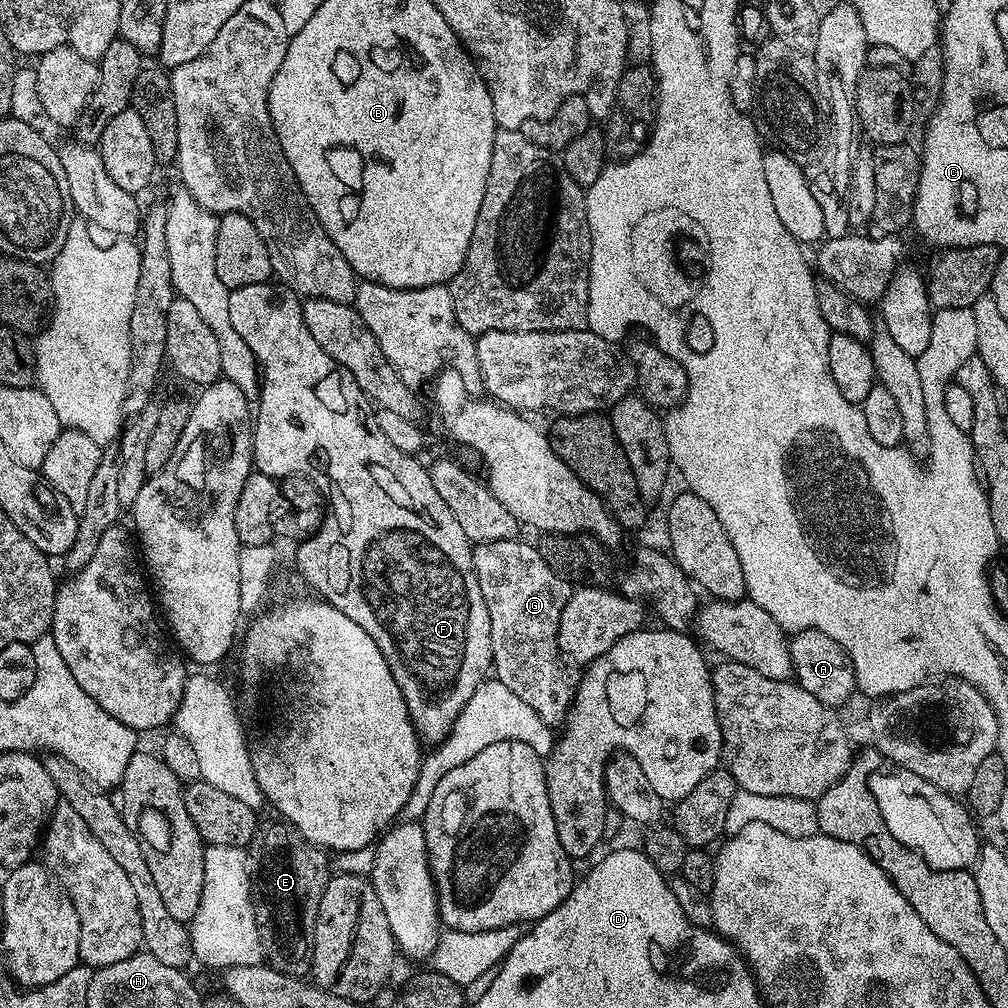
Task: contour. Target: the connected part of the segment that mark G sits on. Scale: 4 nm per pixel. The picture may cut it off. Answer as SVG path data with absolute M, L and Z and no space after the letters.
M524 538L475 545L472 565L486 602L486 614L490 614L495 679L514 690L514 694L518 694L518 698L522 698L542 722L563 725L576 694L573 669L560 655L556 637L558 622L570 595L568 581L548 565L535 543L527 544Z

